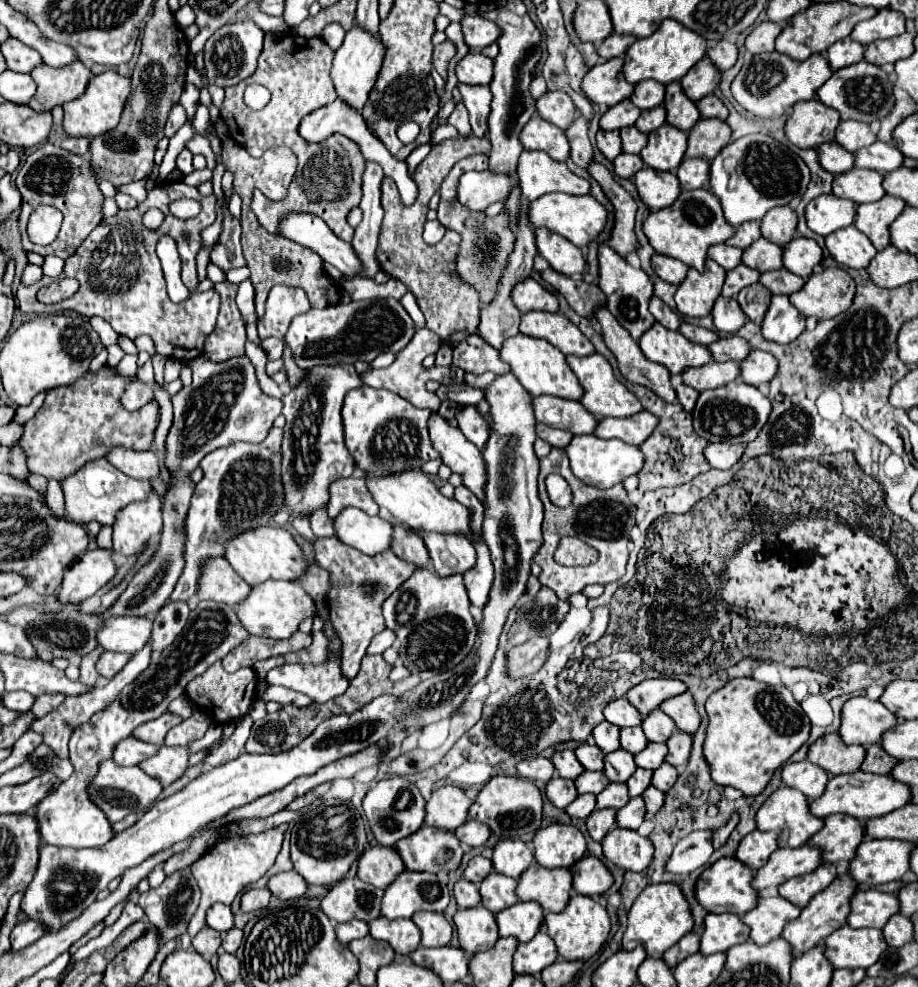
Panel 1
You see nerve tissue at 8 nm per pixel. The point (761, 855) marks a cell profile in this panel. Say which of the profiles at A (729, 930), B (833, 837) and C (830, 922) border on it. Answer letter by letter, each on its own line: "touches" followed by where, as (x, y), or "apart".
A: apart
B: apart
C: apart

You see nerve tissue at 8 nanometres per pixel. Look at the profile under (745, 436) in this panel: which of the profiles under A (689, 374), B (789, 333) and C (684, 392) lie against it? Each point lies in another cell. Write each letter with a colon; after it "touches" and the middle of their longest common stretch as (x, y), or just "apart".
A: touches (719, 386)
B: apart
C: touches (695, 402)

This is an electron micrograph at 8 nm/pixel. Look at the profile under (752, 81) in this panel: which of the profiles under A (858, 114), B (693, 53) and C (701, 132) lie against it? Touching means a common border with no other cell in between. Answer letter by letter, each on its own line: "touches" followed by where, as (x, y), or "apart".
A: touches (823, 84)
B: apart
C: apart

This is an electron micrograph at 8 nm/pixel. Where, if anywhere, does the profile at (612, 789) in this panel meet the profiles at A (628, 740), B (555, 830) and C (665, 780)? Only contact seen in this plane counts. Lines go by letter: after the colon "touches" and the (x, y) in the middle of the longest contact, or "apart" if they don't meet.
A: apart
B: apart
C: apart

